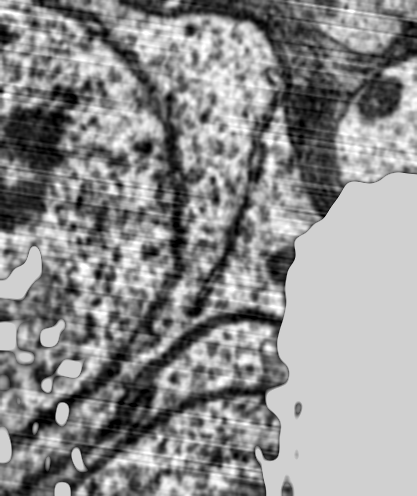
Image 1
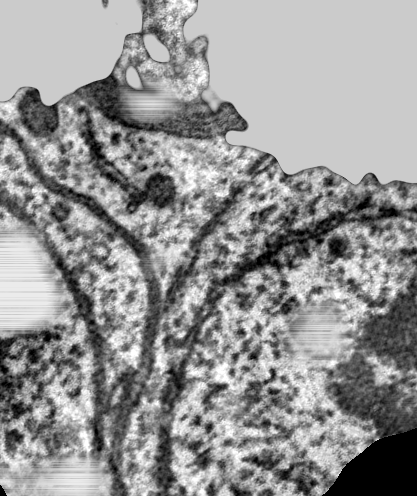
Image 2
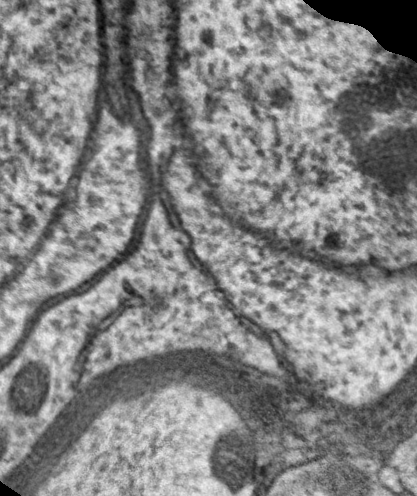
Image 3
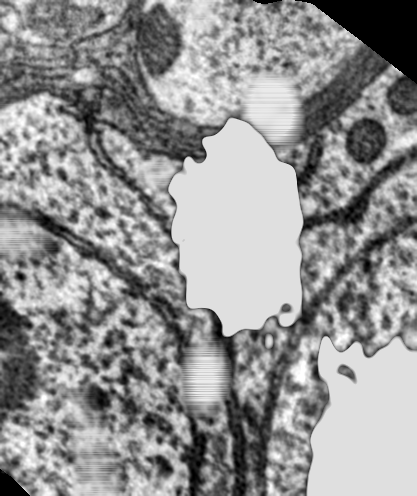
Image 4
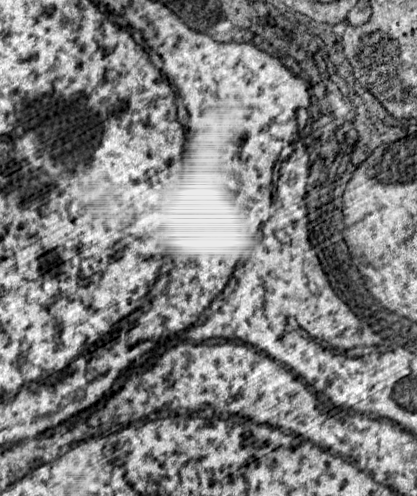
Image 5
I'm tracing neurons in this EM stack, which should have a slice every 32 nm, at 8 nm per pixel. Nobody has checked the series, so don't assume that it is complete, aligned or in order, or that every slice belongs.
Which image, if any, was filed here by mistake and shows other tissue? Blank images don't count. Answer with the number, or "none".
none

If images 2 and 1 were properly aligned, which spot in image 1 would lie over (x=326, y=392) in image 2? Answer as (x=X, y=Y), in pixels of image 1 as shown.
(x=27, y=234)

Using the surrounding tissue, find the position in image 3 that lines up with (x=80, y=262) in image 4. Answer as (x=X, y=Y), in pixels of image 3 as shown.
(x=303, y=232)

